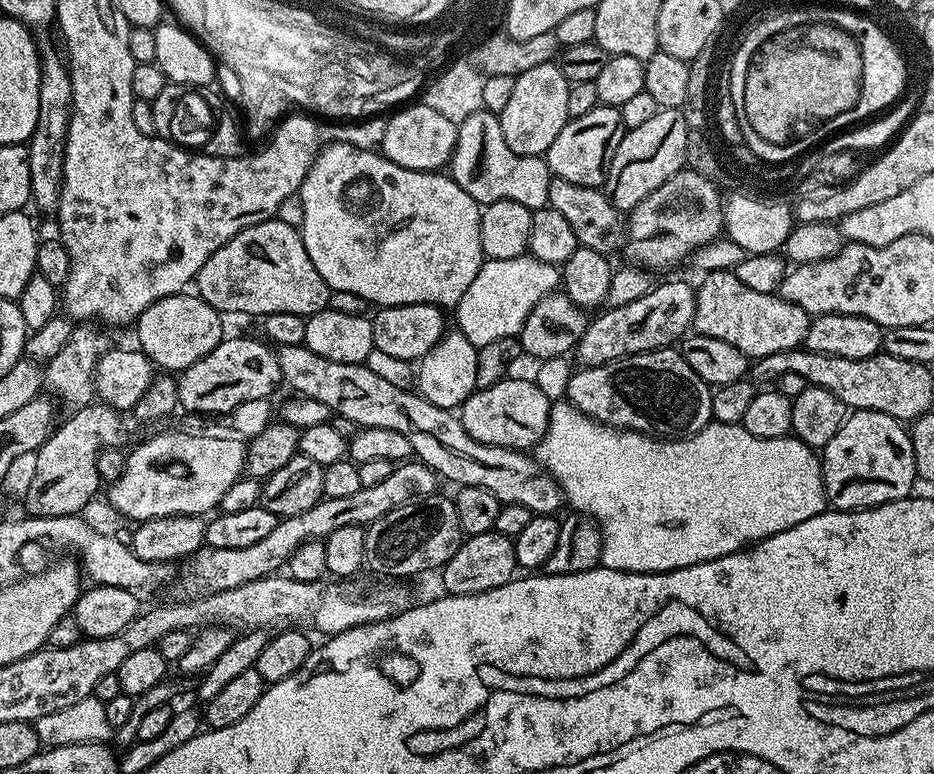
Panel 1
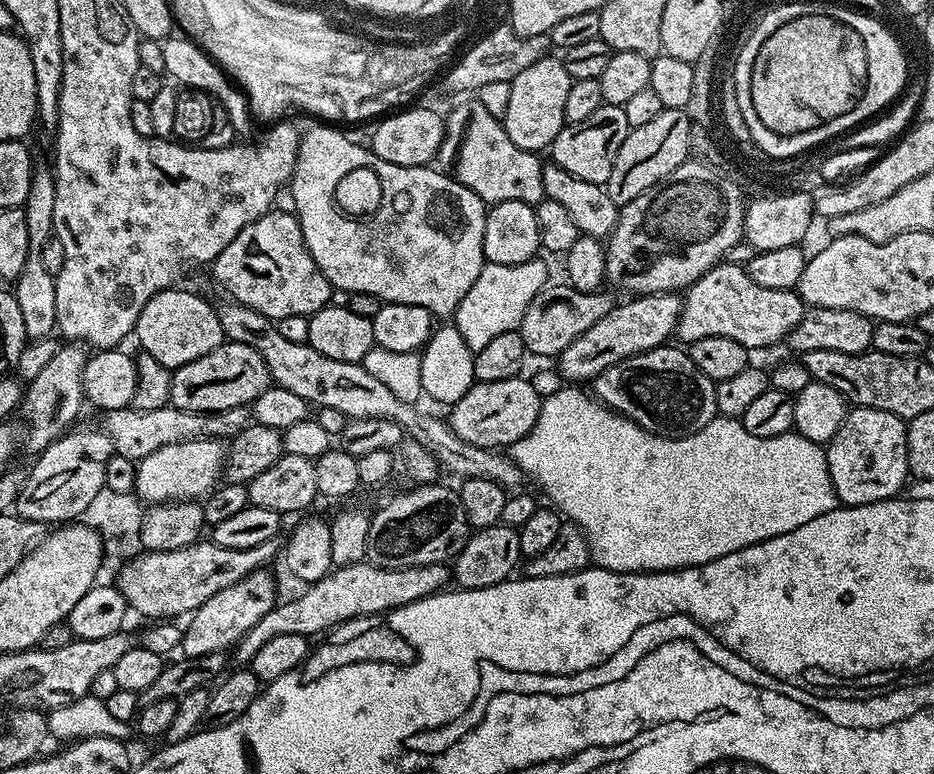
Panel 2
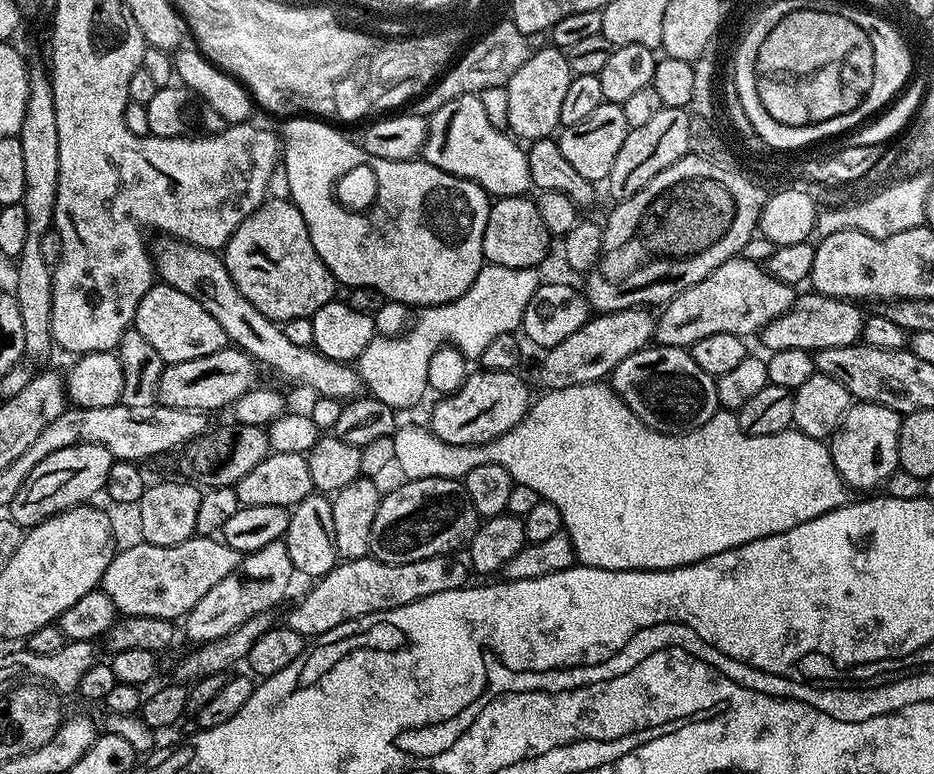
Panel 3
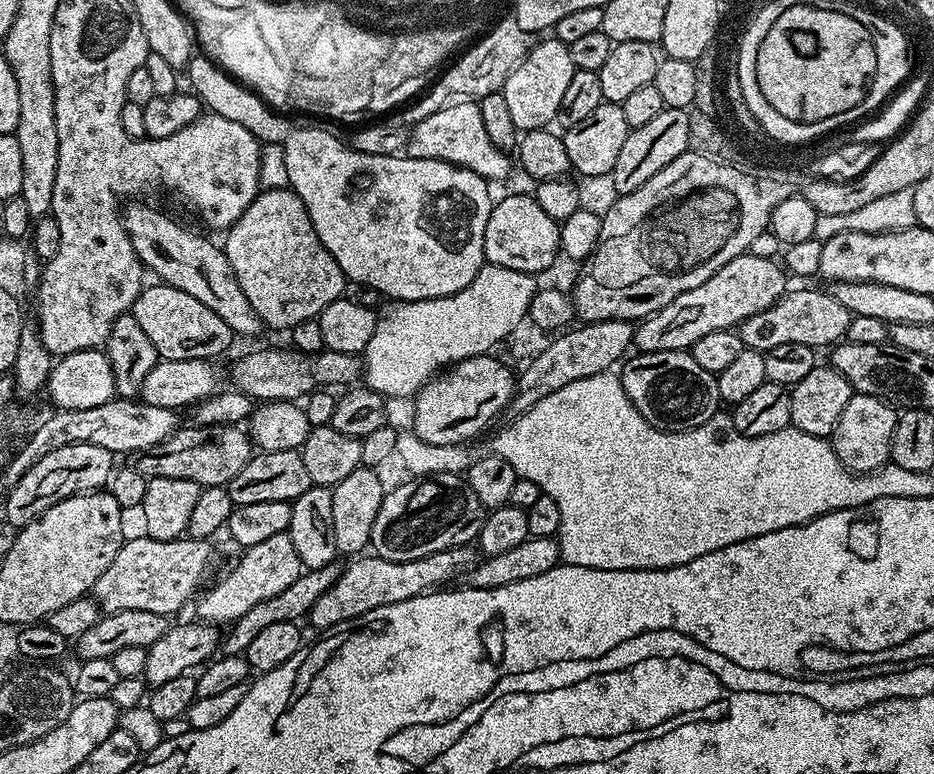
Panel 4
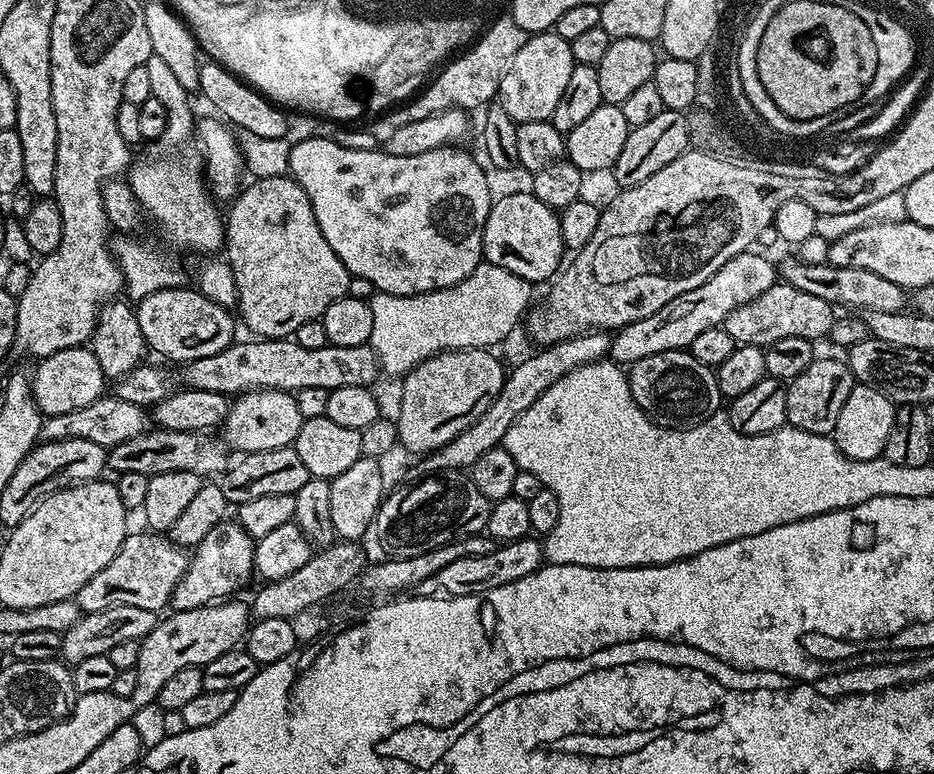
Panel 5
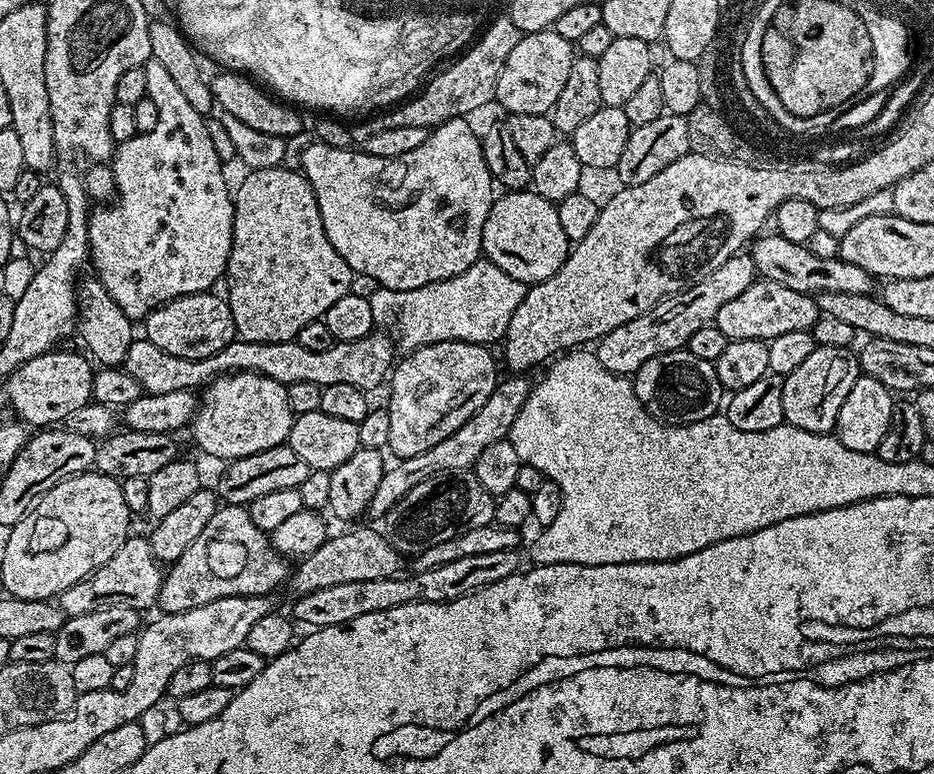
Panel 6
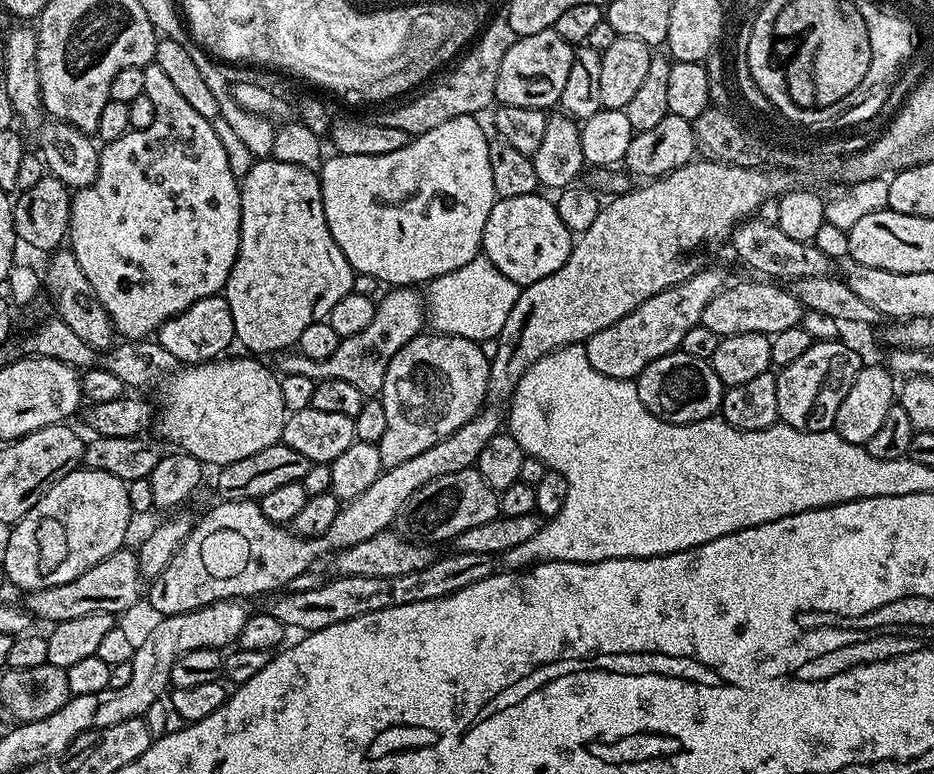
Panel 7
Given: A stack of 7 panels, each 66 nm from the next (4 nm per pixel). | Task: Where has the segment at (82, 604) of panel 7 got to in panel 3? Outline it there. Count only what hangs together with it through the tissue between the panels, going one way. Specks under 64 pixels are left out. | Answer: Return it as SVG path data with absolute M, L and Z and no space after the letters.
M198 536L186 542L178 542L178 546L154 546L143 542L135 542L113 555L110 566L106 566L104 577L99 587L114 602L117 613L121 617L145 616L146 618L166 618L173 622L187 616L188 611L196 605L198 598L204 597L213 586L218 586L226 574L233 572L242 559L242 553L225 544L216 536Z

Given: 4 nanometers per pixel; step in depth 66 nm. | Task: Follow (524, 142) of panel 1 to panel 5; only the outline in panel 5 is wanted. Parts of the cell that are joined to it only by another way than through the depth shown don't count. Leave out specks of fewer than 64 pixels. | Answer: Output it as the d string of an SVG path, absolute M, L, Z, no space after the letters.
M554 30L529 35L527 42L520 47L518 54L514 54L510 66L502 74L498 103L517 124L551 121L554 106L558 106L562 93L566 91L576 64L571 43Z

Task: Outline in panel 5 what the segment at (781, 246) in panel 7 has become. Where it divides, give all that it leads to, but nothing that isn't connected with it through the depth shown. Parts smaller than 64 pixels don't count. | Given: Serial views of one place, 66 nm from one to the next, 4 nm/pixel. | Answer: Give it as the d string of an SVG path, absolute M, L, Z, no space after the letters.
M792 258L778 268L783 283L798 286L798 290L806 290L806 294L815 294L817 298L826 298L833 306L844 307L844 310L888 310L890 312L905 311L904 296L906 290L887 278L874 274L874 270L858 270L857 267L834 266L833 264L810 265L798 258Z

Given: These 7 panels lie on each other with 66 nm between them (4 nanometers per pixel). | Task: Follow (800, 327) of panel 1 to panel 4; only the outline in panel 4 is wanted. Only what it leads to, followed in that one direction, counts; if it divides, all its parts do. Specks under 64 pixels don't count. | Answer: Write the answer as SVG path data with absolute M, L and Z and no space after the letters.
M735 256L702 286L694 286L686 294L678 294L653 316L645 316L634 328L634 348L641 352L683 352L691 349L698 338L723 328L735 329L746 318L774 306L789 291L790 280L779 263L764 256Z

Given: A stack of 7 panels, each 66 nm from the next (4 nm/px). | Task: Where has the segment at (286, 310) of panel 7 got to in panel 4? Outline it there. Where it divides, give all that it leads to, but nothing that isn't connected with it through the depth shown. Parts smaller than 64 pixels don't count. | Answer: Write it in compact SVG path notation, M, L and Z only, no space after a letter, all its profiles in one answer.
M265 188L257 192L254 202L246 206L242 218L227 229L222 247L230 258L230 266L234 266L234 274L238 278L238 286L242 286L242 294L250 298L250 306L258 314L265 329L284 328L291 330L298 322L315 320L330 302L341 299L340 292L346 285L343 270L334 262L330 250L322 246L314 226L310 222L310 214L291 188Z

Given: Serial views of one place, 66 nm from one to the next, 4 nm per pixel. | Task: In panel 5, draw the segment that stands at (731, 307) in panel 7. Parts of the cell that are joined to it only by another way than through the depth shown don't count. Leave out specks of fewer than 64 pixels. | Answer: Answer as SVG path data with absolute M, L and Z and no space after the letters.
M777 282L766 290L766 294L758 294L750 302L730 310L722 327L730 338L734 338L737 346L753 344L759 348L767 348L769 344L779 342L782 338L806 338L813 342L827 337L832 330L834 306L826 302L826 298L817 298L815 294L806 294L806 290L798 290L798 286L790 286Z

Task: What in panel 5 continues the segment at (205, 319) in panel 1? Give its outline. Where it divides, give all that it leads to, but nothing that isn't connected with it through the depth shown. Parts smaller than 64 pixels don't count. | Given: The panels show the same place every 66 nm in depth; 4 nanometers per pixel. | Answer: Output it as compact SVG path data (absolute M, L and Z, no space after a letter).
M188 287L158 290L135 305L145 345L168 360L187 362L210 358L210 354L226 350L237 339L237 317L229 309L218 306L218 302L210 302L210 298L203 296L195 287Z

